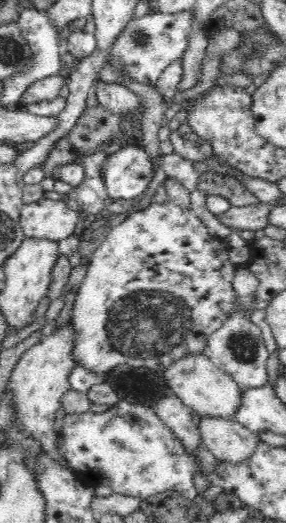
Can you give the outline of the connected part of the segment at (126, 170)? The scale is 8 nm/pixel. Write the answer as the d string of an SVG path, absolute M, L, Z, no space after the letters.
M139 143L122 146L103 165L104 183L110 198L140 198L155 176L153 161Z

